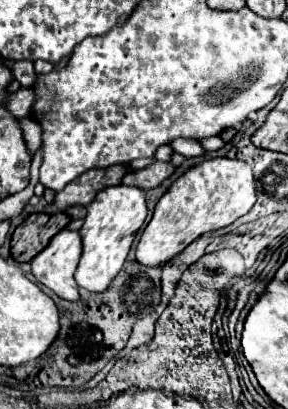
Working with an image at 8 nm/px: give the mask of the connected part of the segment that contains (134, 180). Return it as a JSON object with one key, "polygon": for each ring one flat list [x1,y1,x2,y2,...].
{"polygon":[[153,160,147,168,127,172,127,174,123,176,121,184,125,184,125,186,137,186,137,188,141,188,141,190,155,188,155,186,159,186,167,176,171,176,173,170,175,170,175,168,173,168,171,162]]}

